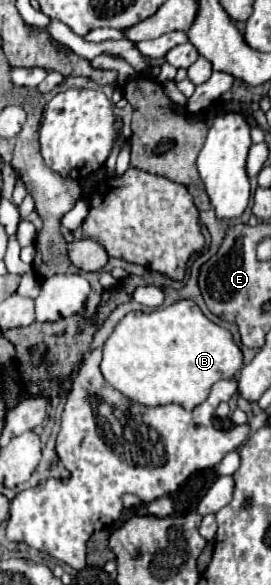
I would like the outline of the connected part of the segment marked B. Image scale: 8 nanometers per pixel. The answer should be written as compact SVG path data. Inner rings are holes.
M177 301L169 307L143 313L133 311L127 313L109 339L103 345L103 359L101 359L101 373L105 381L121 391L131 401L145 405L145 407L157 407L157 405L169 405L179 403L185 409L193 409L199 403L203 403L209 395L209 389L213 383L221 379L231 379L241 369L243 355L239 347L233 343L231 333L213 321L209 321L201 309L193 301Z

